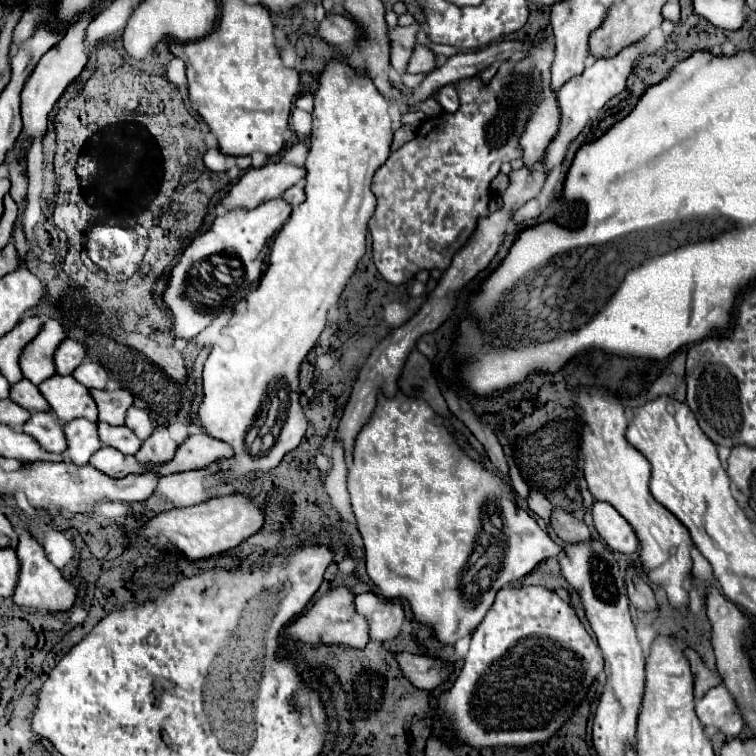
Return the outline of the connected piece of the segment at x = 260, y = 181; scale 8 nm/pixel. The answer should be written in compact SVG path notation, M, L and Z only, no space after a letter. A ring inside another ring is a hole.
M268 162L262 168L248 170L242 180L234 184L232 190L222 198L220 206L224 206L226 210L256 208L266 200L282 196L284 190L304 180L304 176L306 168L284 162Z

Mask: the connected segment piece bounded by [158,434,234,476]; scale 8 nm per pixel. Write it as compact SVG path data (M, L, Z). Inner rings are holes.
M206 434L190 436L186 440L186 444L182 444L178 448L174 460L170 464L162 464L162 468L158 468L158 472L162 472L162 476L166 476L166 474L188 472L188 470L202 470L202 468L216 464L218 460L232 458L232 456L234 456L232 446L228 446L222 440L216 440Z

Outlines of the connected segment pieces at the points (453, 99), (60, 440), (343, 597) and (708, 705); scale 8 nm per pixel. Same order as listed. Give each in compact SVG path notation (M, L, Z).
M446 86L446 88L442 88L440 92L436 92L434 98L442 104L442 108L444 108L446 112L456 112L456 108L460 106L460 102L458 102L458 94L456 94L456 88L454 88L454 86Z
M34 412L32 418L24 424L24 434L32 436L46 452L56 452L56 454L66 452L62 426L54 422L50 412Z
M348 586L332 588L330 592L320 596L314 602L314 606L288 628L286 634L288 634L288 638L308 642L308 644L316 644L316 642L346 644L346 646L352 646L352 648L364 648L368 644L368 640L370 640L368 620L356 612L354 594L352 594L352 590Z
M714 686L708 690L708 694L700 700L696 700L696 714L702 720L704 726L714 724L718 730L724 732L726 738L738 736L742 732L744 720L742 714L726 690L726 686Z

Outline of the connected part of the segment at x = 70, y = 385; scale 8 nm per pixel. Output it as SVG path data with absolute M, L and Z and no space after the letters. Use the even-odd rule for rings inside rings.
M56 374L50 380L44 380L40 386L42 396L48 400L50 408L64 420L74 418L86 418L90 422L98 422L98 410L96 402L90 396L90 390L72 376L60 376Z

